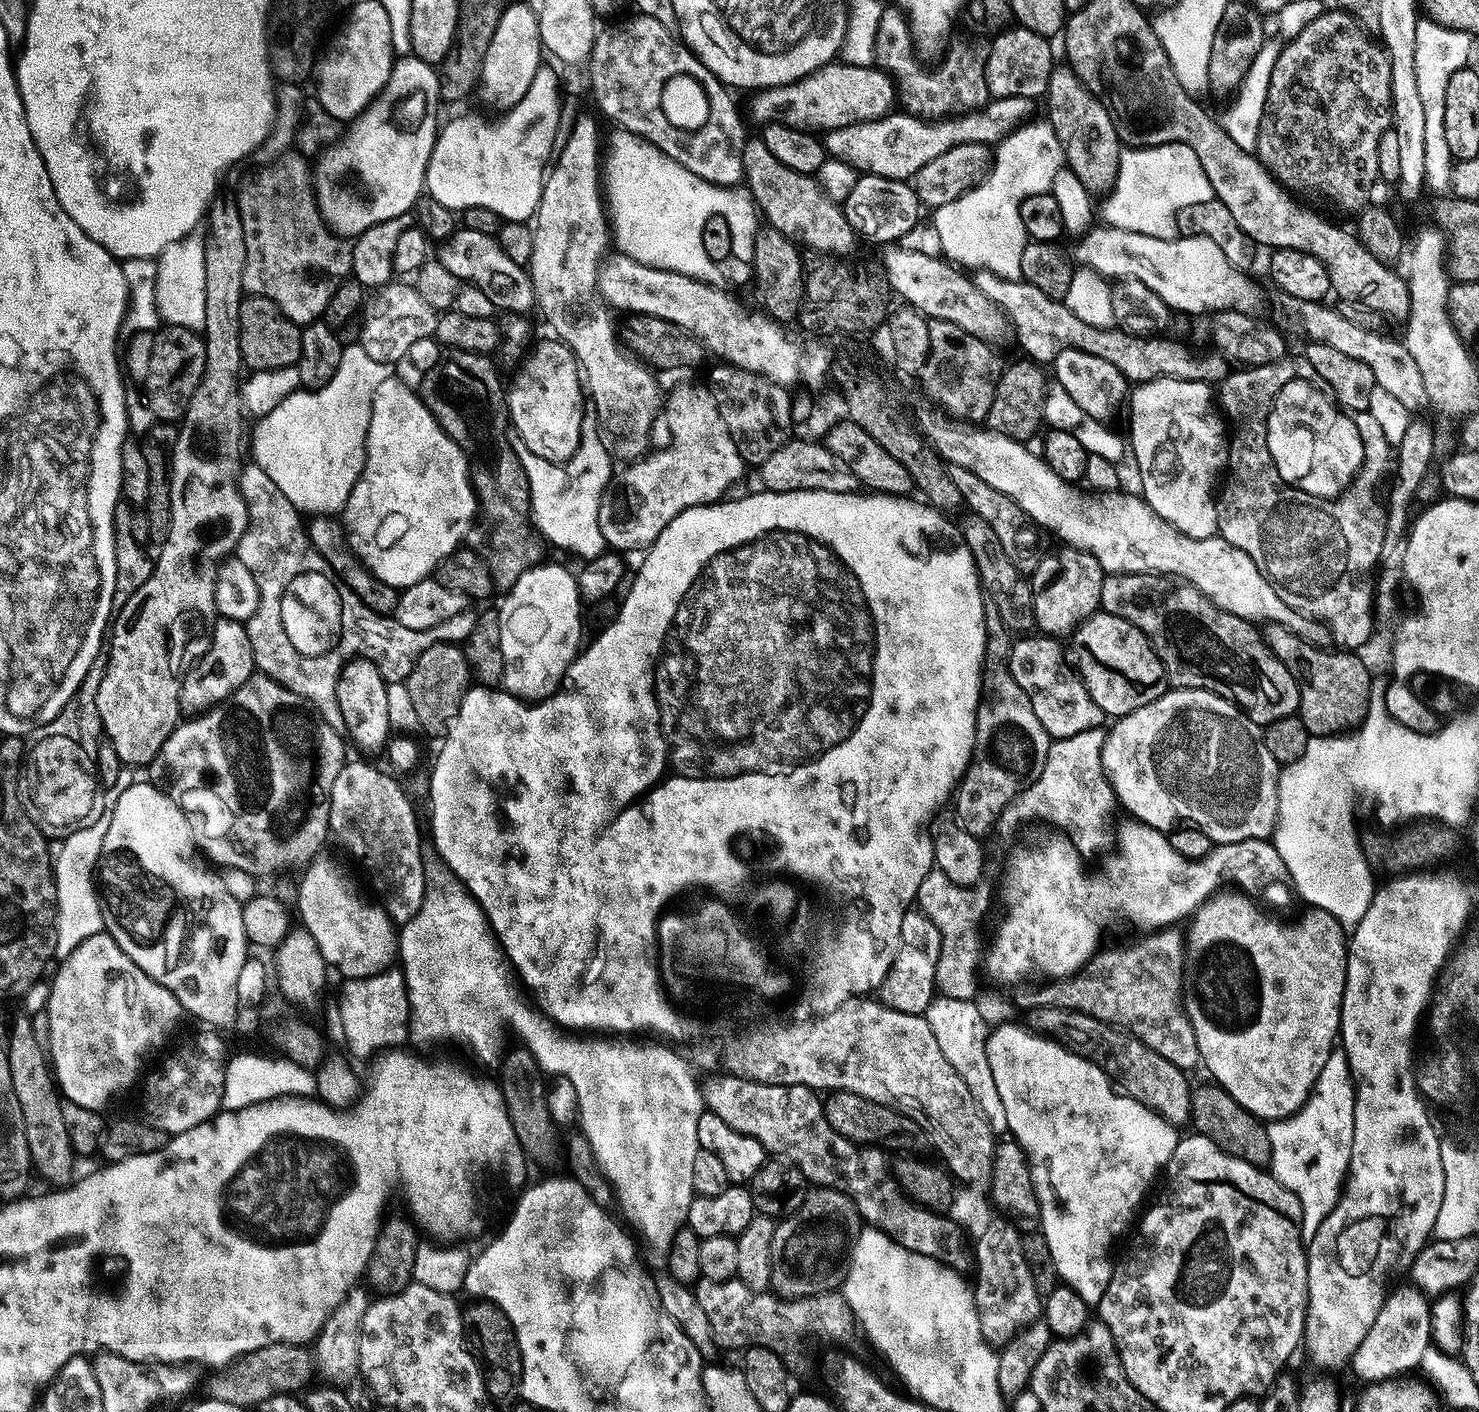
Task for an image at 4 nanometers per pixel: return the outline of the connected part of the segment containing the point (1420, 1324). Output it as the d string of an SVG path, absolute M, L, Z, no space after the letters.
M1393 1287L1384 1298L1382 1310L1378 1310L1378 1318L1374 1318L1374 1326L1370 1326L1370 1334L1362 1338L1362 1346L1354 1350L1350 1361L1353 1368L1364 1382L1387 1377L1396 1370L1404 1372L1419 1365L1424 1359L1424 1352L1430 1347L1432 1340L1430 1300L1420 1288Z

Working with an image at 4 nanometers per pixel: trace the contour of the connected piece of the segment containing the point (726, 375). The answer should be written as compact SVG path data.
M727 362L717 364L720 365L706 377L706 383L718 402L722 422L726 422L726 430L730 430L730 438L734 438L734 446L738 446L738 454L744 459L745 465L759 466L766 462L766 458L770 458L770 454L774 454L774 450L787 444L793 435L793 397L788 396L789 389L785 385L771 380L763 372Z

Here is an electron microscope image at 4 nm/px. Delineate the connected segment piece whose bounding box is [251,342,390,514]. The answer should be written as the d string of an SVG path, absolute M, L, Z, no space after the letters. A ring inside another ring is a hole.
M359 343L345 347L341 354L341 365L330 378L328 384L315 390L297 390L278 406L270 410L270 418L266 422L257 419L252 428L252 457L257 466L270 476L270 479L290 498L290 502L301 513L334 514L343 507L348 500L348 494L364 473L364 447L368 441L368 427L370 426L370 410L374 390L390 374L389 365L374 362L366 350L362 350Z

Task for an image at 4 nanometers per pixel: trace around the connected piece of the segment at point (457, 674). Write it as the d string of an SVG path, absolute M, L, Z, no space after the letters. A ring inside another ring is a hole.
M456 642L430 646L430 650L425 650L422 658L414 662L414 670L410 670L406 683L414 714L418 714L419 731L429 732L437 738L447 733L448 725L458 714L462 698L470 687L468 676L470 680L470 665L465 649Z

